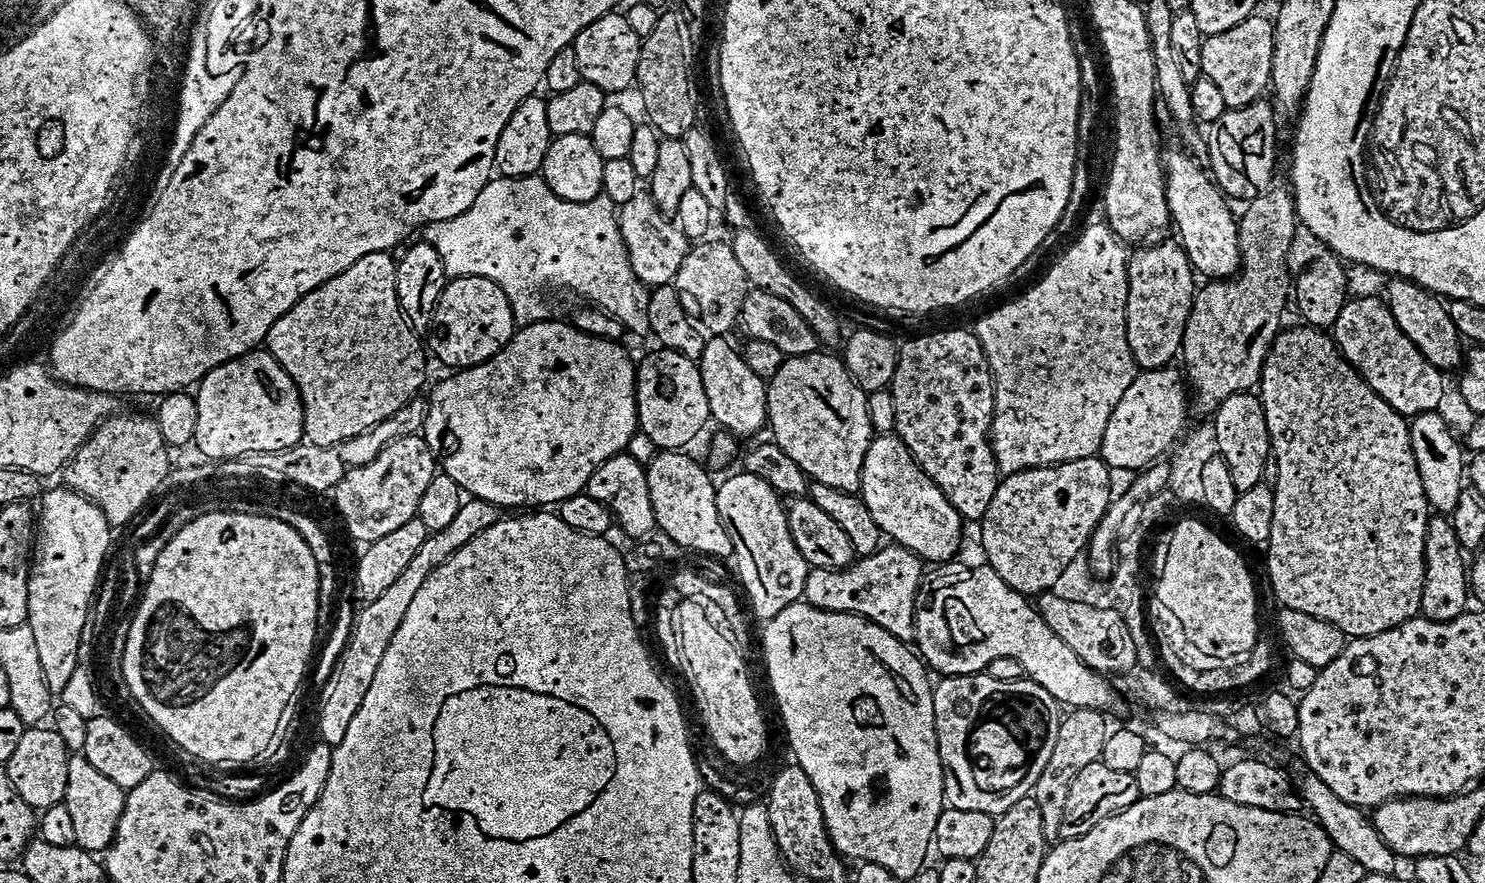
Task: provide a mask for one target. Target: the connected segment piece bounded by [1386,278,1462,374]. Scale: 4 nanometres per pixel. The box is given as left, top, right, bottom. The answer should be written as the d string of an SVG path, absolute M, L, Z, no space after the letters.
M1392 278L1388 284L1388 296L1386 303L1389 310L1394 314L1394 322L1414 342L1414 346L1427 360L1441 373L1448 374L1451 368L1459 369L1462 364L1462 338L1450 322L1447 303L1434 292L1427 292L1421 284L1415 284L1413 280Z

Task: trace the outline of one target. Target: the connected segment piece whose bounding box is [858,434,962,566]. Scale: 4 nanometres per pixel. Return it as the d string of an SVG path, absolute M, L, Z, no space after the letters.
M873 435L862 462L858 494L866 502L870 514L874 514L874 522L878 522L881 533L901 548L909 548L921 561L933 560L933 565L940 566L951 561L948 559L959 550L962 518L958 510L954 510L946 494L942 494L937 484L921 470L899 436Z

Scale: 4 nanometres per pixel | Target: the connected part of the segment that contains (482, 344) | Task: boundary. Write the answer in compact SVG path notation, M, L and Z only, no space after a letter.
M458 276L445 283L426 344L446 367L452 368L448 370L459 370L472 368L498 354L511 340L513 331L512 307L499 286L490 278Z

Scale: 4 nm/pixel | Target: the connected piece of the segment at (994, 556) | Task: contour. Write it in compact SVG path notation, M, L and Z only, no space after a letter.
M1099 455L1007 473L996 485L994 498L990 498L990 506L986 506L986 514L978 522L980 544L984 547L983 559L988 567L993 568L998 578L1016 592L1039 594L1055 589L1064 571L1075 562L1076 555L1087 549L1092 531L1108 510L1114 496L1108 485L1108 475L1110 469Z

